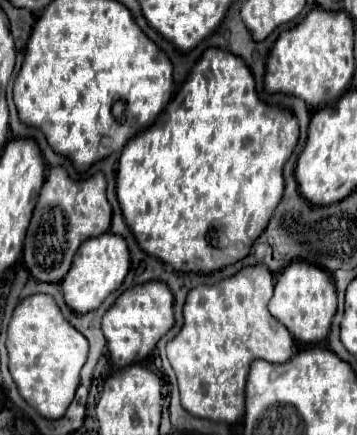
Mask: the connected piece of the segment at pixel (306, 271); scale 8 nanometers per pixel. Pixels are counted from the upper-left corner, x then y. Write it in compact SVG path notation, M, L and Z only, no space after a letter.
M293 262L283 272L279 272L275 282L275 294L269 302L269 312L277 318L299 342L321 344L327 340L331 322L337 310L337 294L333 276L317 266L305 262Z

